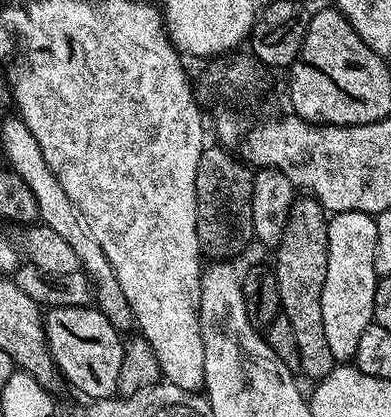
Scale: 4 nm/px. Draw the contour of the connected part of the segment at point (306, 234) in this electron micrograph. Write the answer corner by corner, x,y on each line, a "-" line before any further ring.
310,196
296,197
291,222
273,252
281,314
293,324
293,336
297,336
298,369
314,380
322,380
337,365
325,337
325,320
321,320
321,292
327,271
327,220
328,215
318,200

